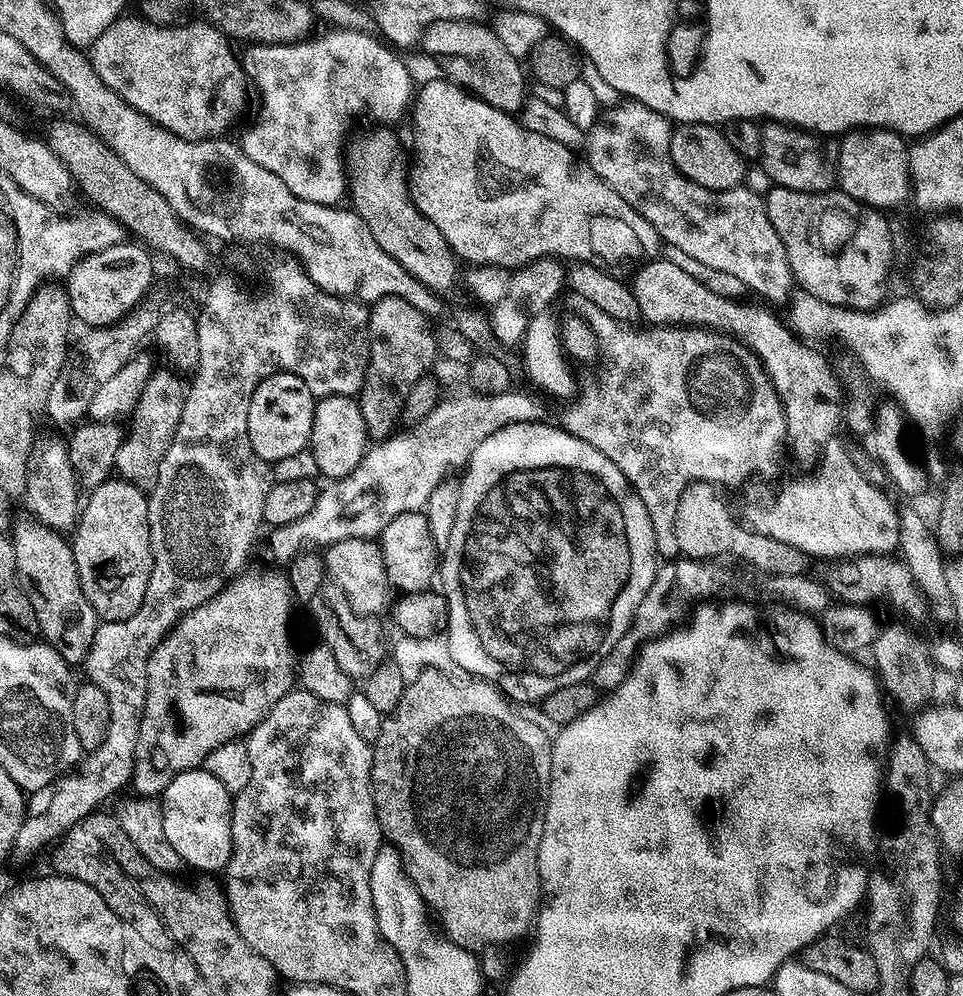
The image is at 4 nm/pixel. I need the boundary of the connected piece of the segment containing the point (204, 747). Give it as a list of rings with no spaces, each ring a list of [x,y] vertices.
[[[268,572],[265,576],[244,576],[241,575],[239,578],[233,579],[223,590],[221,590],[218,595],[214,598],[210,598],[202,606],[198,606],[194,610],[190,610],[185,614],[185,616],[180,617],[180,621],[177,622],[175,627],[172,628],[171,632],[165,636],[164,641],[152,651],[150,658],[148,659],[148,690],[146,692],[146,706],[144,707],[144,713],[142,714],[142,730],[138,730],[138,746],[136,747],[136,765],[132,771],[132,782],[130,785],[131,791],[138,796],[155,796],[159,797],[163,793],[166,786],[170,786],[170,782],[177,776],[180,772],[189,772],[191,768],[199,768],[203,765],[206,754],[210,754],[210,750],[218,750],[218,746],[222,746],[226,742],[235,740],[237,738],[247,737],[248,733],[256,727],[256,723],[265,716],[274,704],[277,704],[286,693],[293,691],[294,688],[294,669],[298,664],[298,656],[294,651],[292,653],[292,648],[288,645],[288,615],[291,614],[292,608],[294,609],[294,597],[292,594],[292,589],[288,586],[287,575],[280,574],[280,576],[275,576],[274,573]]]

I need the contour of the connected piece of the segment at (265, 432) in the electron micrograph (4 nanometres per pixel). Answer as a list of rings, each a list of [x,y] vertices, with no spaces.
[[[275,372],[263,380],[258,390],[254,390],[254,398],[250,398],[248,433],[254,454],[274,462],[278,458],[287,458],[289,454],[305,451],[312,438],[317,399],[306,381],[298,378],[298,374]]]

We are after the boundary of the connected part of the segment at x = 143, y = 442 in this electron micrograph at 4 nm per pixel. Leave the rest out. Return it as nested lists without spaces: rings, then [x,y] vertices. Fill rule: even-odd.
[[[153,371],[147,386],[140,392],[136,409],[132,411],[130,423],[126,428],[120,449],[116,455],[115,471],[125,480],[137,484],[139,488],[151,489],[158,478],[158,470],[182,418],[182,406],[186,395],[185,385],[180,385],[181,377],[175,371]]]

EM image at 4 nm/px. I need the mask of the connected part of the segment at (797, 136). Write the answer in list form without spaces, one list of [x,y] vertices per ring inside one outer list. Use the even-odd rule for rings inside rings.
[[[765,123],[762,127],[762,154],[759,163],[764,164],[764,172],[772,179],[777,188],[789,188],[799,192],[831,192],[837,187],[838,154],[840,145],[835,139],[825,138],[814,132],[805,132],[802,128],[793,128],[791,124]]]

